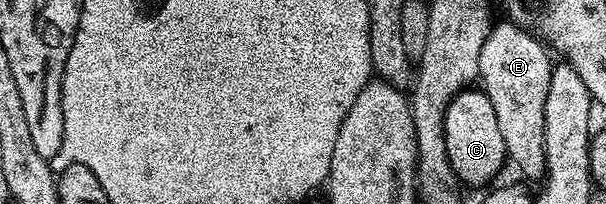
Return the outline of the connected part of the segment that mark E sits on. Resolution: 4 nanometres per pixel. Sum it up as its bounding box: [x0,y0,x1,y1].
[478,19,553,182]

